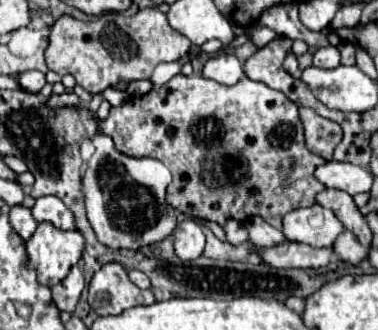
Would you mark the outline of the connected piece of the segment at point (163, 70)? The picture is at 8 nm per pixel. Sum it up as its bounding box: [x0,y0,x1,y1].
[151,54,193,90]

